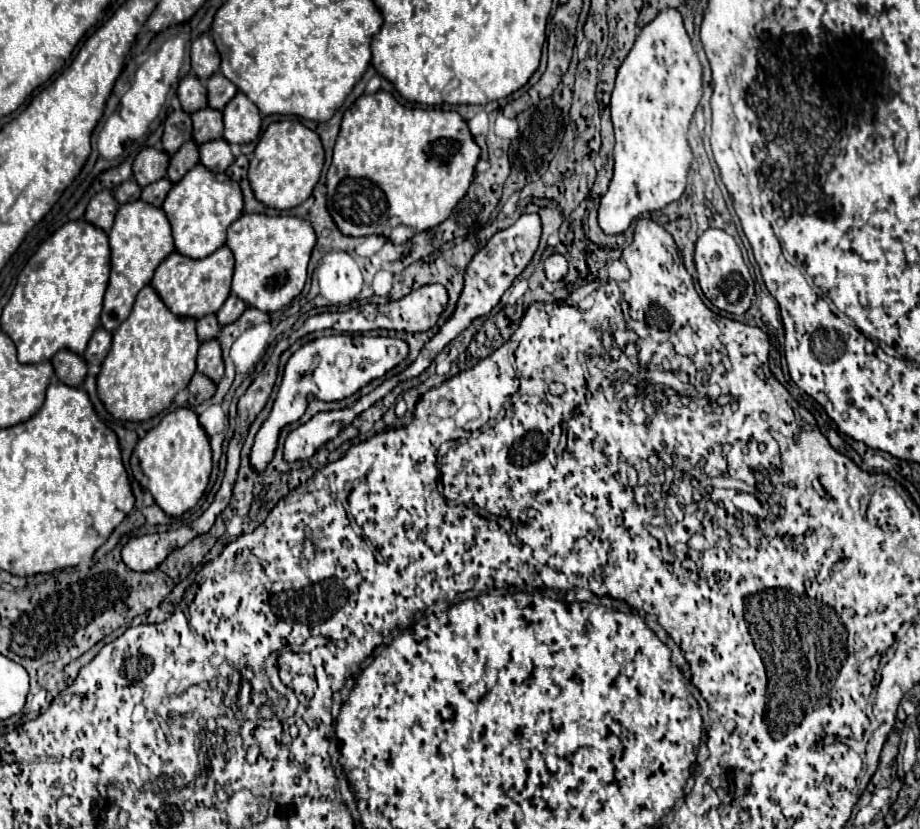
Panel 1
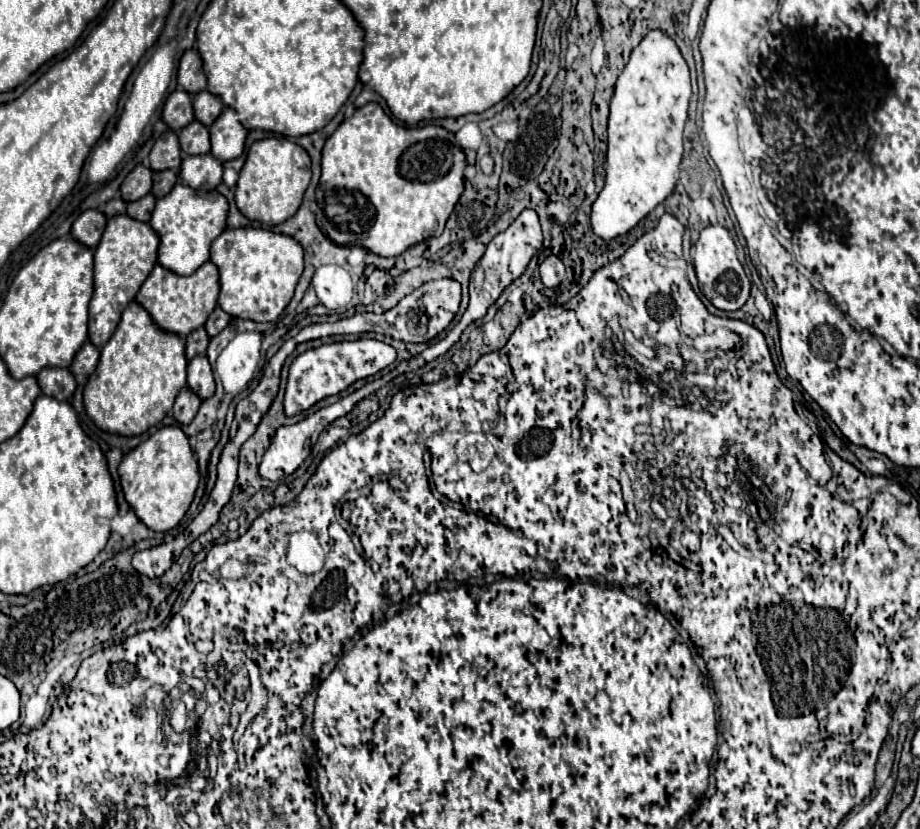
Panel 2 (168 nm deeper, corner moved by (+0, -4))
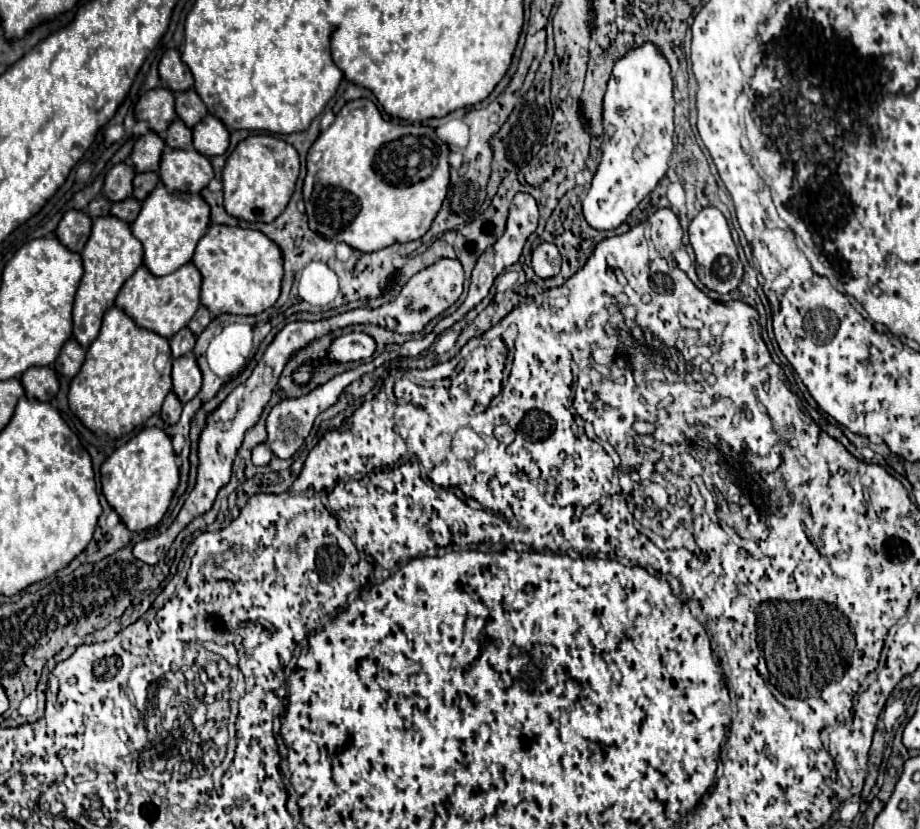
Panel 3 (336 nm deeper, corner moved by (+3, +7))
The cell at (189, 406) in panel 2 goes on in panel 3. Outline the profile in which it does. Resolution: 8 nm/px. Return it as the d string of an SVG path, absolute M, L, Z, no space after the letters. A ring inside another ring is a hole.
M170 392L164 400L164 406L162 406L162 418L168 424L176 424L180 420L180 414L182 414L182 402L174 392Z

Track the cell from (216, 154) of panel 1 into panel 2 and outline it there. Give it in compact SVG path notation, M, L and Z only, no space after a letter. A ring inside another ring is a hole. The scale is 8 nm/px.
M209 153L193 155L193 157L183 157L177 175L179 175L181 183L187 185L187 187L195 187L195 189L203 189L203 191L213 191L221 183L223 167Z

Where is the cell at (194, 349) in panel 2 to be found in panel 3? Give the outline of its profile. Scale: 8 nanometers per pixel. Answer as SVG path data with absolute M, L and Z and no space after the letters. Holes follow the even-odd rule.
M182 328L178 334L174 334L170 338L170 346L172 346L174 358L184 356L184 354L190 354L192 348L194 348L194 344L196 344L196 336L192 334L190 328Z

